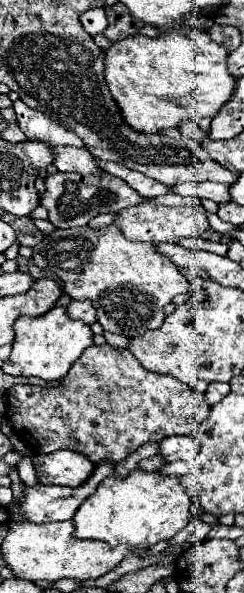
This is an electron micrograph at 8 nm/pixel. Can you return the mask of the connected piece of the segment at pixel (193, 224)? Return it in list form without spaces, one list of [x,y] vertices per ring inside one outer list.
[[[141,203],[135,207],[127,207],[115,215],[113,221],[119,231],[129,239],[129,241],[147,241],[147,243],[161,243],[169,241],[173,243],[179,237],[201,237],[209,229],[207,221],[207,211],[203,205],[199,207],[163,207],[163,205],[149,205]]]

